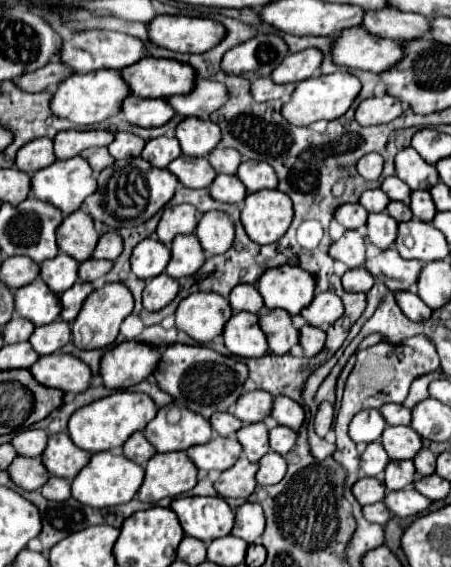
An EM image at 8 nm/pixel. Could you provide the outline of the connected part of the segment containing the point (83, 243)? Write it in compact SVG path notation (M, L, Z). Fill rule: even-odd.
M85 210L69 214L63 224L57 228L59 250L73 256L79 262L85 262L93 256L93 250L99 242L99 232L93 226L93 218Z

